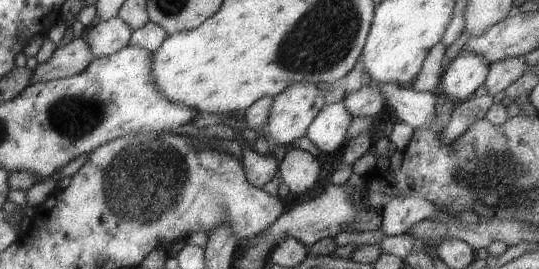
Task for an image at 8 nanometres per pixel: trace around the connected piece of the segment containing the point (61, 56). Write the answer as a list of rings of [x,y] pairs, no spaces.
[[[82,37],[64,41],[46,62],[38,63],[32,72],[30,84],[64,79],[83,72],[95,59],[88,42]]]

